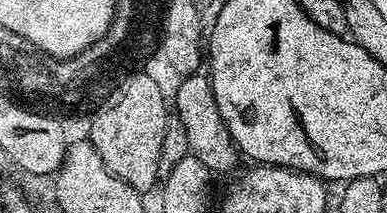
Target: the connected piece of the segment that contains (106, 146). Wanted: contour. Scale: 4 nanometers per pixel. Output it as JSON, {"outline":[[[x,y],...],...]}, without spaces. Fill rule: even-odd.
{"outline":[[[145,72],[128,76],[124,77],[115,95],[94,118],[87,138],[95,146],[95,150],[99,150],[103,166],[107,166],[107,170],[111,170],[115,178],[119,178],[135,191],[145,194],[148,193],[148,188],[156,189],[159,184],[163,130],[167,119],[167,96],[161,93],[155,77],[148,76]]]}

